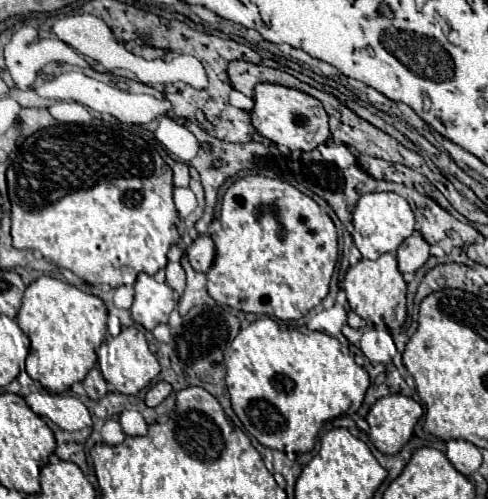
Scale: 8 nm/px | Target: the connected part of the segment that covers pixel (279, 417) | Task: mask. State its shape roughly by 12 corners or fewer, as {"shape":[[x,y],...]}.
{"shape":[[262,317],[224,351],[232,409],[312,451],[370,387],[340,341]]}

